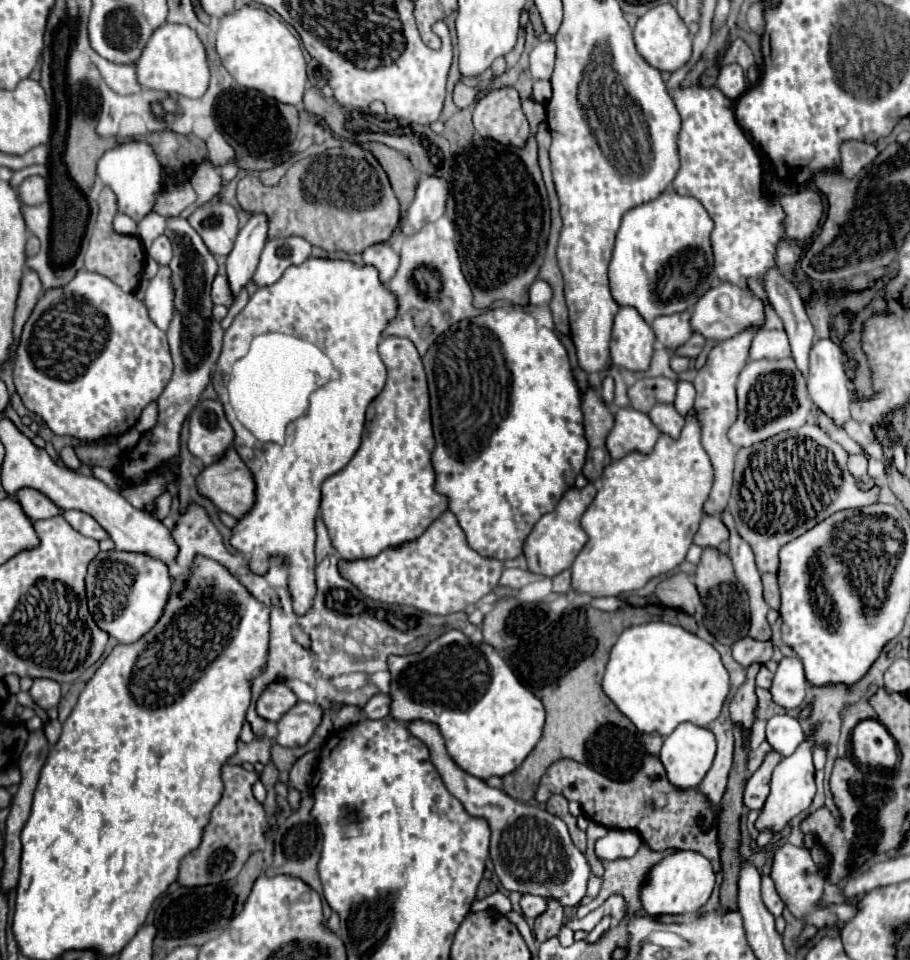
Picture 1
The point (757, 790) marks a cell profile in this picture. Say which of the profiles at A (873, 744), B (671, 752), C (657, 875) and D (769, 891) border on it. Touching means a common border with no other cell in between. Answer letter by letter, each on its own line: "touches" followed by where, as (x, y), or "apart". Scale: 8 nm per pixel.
A: apart
B: apart
C: apart
D: apart

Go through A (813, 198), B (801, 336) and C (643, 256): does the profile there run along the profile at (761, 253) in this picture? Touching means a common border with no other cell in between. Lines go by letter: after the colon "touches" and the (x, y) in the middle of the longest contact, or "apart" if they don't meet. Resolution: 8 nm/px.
A: touches (783, 218)
B: touches (766, 271)
C: touches (710, 218)

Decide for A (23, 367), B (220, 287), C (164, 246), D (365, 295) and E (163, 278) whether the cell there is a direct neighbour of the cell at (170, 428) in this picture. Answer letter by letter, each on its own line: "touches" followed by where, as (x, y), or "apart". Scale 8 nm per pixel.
A: touches (172, 365)
B: touches (210, 288)
C: touches (171, 245)
D: touches (218, 357)
E: touches (174, 296)

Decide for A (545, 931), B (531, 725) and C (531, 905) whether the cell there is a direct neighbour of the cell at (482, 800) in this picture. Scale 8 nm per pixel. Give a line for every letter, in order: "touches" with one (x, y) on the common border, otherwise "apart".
A: touches (556, 899)
B: touches (446, 748)
C: touches (534, 894)

